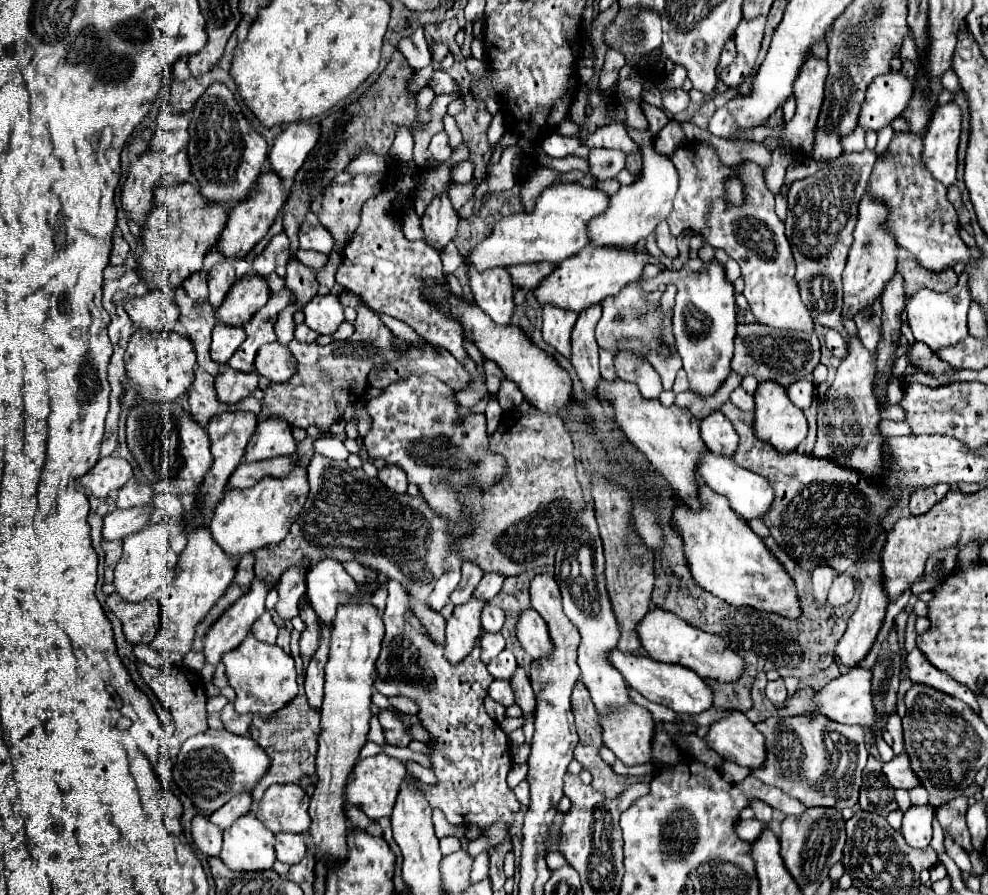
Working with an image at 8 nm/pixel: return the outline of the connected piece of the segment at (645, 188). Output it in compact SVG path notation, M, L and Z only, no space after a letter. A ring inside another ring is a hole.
M628 129L628 135L638 141L644 167L640 173L640 179L628 187L620 187L618 193L610 199L610 209L606 213L594 217L588 225L588 233L592 243L596 245L620 245L620 247L632 247L638 241L646 239L660 221L664 221L666 215L672 211L672 201L678 191L678 171L670 157L660 155L652 149L652 133L650 131L634 131Z

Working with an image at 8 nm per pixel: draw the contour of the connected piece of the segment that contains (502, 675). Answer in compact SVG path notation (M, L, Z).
M506 649L498 657L494 657L494 661L490 661L490 665L488 665L490 675L494 679L504 679L504 681L510 681L512 675L516 673L516 669L518 669L518 663L516 663L516 657L510 649Z

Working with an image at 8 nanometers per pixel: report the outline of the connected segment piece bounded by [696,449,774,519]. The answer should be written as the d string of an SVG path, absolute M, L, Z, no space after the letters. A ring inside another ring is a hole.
M706 449L702 453L702 459L698 463L698 477L716 493L724 495L730 501L730 507L744 519L752 519L752 517L760 517L762 513L766 513L766 509L770 507L772 499L774 499L774 489L770 489L770 483L766 479L762 479L762 475L740 467L734 457L726 457L726 455L714 455L710 449Z

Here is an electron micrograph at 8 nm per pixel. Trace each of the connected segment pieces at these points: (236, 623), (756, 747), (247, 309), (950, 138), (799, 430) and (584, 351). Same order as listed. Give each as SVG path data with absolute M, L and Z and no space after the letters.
M254 577L250 591L242 595L232 607L228 607L216 623L206 633L204 655L208 663L218 663L222 653L232 651L248 635L252 623L266 611L264 601L272 583L260 577Z
M728 711L726 717L714 721L704 737L706 745L728 761L742 767L758 767L764 757L762 733L742 711Z
M246 275L244 279L236 281L226 295L226 301L216 315L226 325L244 325L258 309L266 305L270 299L270 287L264 277Z
M956 103L936 107L922 137L922 161L934 179L950 187L956 181L956 151L960 141L960 109Z
M764 381L758 385L754 397L756 397L756 417L754 417L756 437L774 445L778 451L784 451L784 453L790 449L796 449L806 439L808 425L806 425L804 411L790 401L786 387L774 381Z
M590 305L578 315L578 321L572 331L572 365L582 379L584 387L594 393L596 383L600 379L600 367L598 367L598 343L594 339L596 323L600 321L602 305Z

